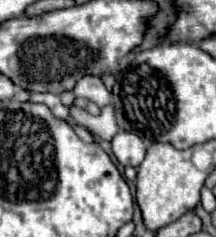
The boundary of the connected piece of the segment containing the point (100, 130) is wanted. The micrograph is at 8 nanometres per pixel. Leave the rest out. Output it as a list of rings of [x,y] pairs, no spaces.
[[[106,105],[102,107],[100,115],[90,115],[88,111],[84,109],[78,109],[78,107],[72,107],[72,117],[78,125],[86,127],[92,135],[104,139],[104,141],[110,141],[118,127],[116,127],[116,119],[114,119],[114,107],[112,105]]]

